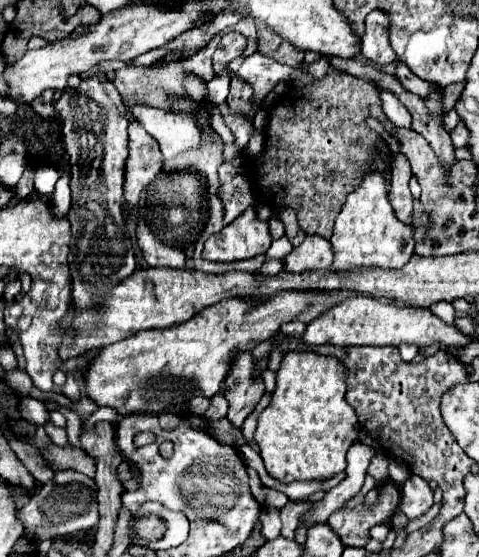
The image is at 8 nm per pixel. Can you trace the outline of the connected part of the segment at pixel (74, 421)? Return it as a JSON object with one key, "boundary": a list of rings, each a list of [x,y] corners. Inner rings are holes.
{"boundary":[[[58,405],[57,410],[61,412],[67,420],[65,429],[68,440],[71,444],[74,444],[74,446],[82,448],[82,445],[79,441],[81,417],[76,412],[74,412],[66,406]]]}

